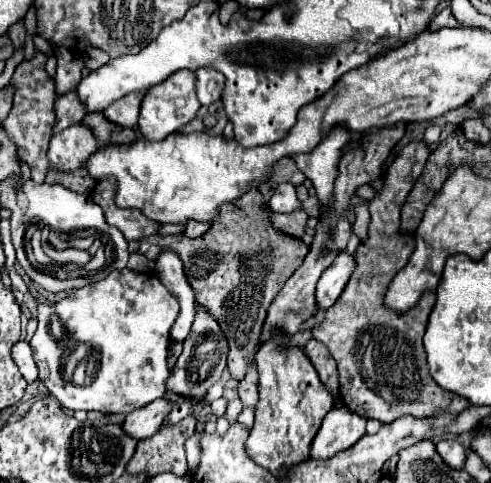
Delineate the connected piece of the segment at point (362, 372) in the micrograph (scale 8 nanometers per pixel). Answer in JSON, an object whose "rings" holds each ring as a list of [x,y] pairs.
{"rings":[[[410,143],[388,167],[386,185],[370,201],[372,221],[368,239],[362,241],[354,255],[354,275],[348,281],[342,297],[326,311],[324,323],[312,329],[313,338],[324,343],[338,363],[344,405],[360,417],[378,419],[382,423],[392,423],[402,415],[426,417],[444,411],[460,413],[470,407],[464,397],[444,391],[428,371],[422,337],[428,315],[436,303],[436,295],[424,293],[420,303],[408,313],[394,313],[382,305],[390,279],[406,265],[414,251],[414,235],[402,235],[398,231],[400,207],[420,177],[428,155],[430,149],[424,143]]]}

